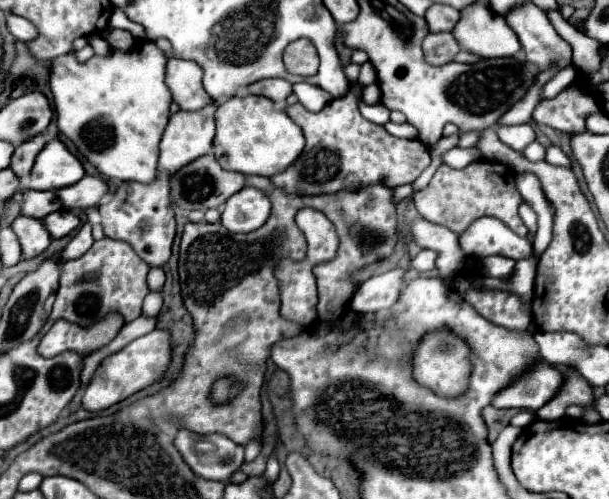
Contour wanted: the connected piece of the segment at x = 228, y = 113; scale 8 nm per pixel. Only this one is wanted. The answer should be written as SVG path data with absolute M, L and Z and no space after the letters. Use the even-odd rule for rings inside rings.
M235 95L219 105L215 123L217 133L213 147L219 165L227 171L237 171L243 175L273 177L277 173L283 173L299 157L305 145L301 129L267 97Z

